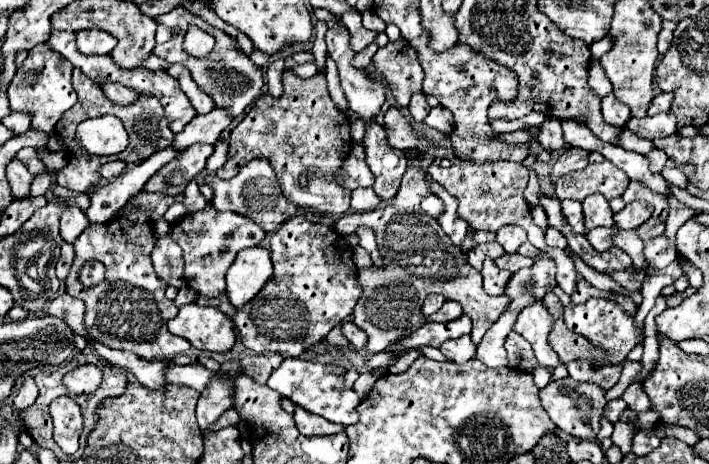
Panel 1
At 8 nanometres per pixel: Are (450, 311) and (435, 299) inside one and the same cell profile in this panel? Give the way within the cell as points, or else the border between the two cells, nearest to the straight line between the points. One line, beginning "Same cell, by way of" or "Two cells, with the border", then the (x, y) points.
Two cells, with the border (427, 319), (428, 316), (440, 310), (446, 300)

